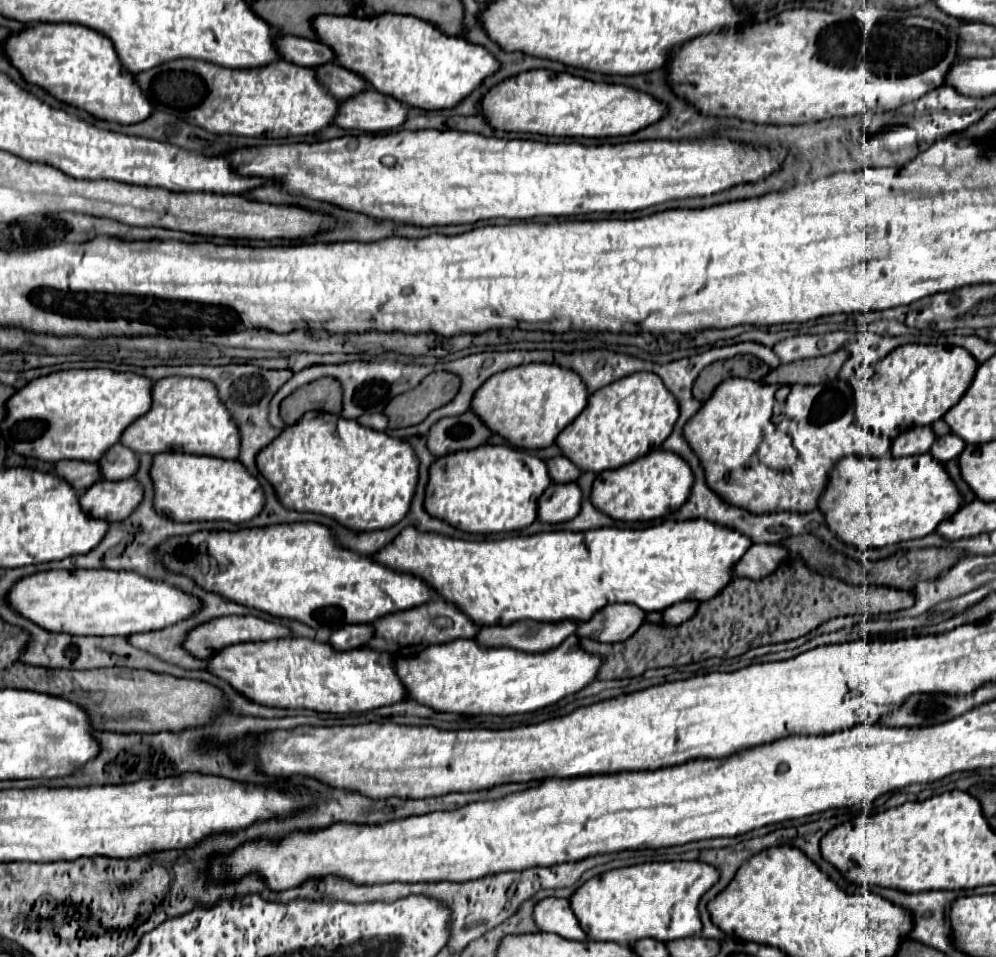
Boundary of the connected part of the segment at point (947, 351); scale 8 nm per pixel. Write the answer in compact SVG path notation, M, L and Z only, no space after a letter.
M901 345L877 363L863 363L853 379L855 415L863 429L895 439L913 427L939 421L967 391L973 381L977 361L963 347L951 345Z

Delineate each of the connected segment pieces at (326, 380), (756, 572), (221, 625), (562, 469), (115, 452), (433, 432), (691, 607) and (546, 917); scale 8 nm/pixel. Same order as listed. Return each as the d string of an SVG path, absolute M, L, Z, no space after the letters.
M321 377L295 389L289 397L285 397L279 405L281 419L285 425L291 425L307 411L325 411L339 413L341 411L341 387L333 377Z
M751 545L751 549L739 561L739 569L735 569L735 577L757 579L765 577L787 557L787 549L779 549L779 545Z
M231 615L231 617L217 617L213 621L207 621L203 625L197 625L195 629L191 629L185 639L183 639L183 649L187 649L193 657L199 659L209 659L213 653L217 653L219 649L233 645L233 643L245 643L245 641L271 641L271 639L281 639L281 637L289 637L289 629L263 621L259 617L253 615Z
M553 457L547 461L547 471L553 483L571 483L577 481L581 471L567 457Z
M117 443L107 449L107 453L99 459L97 465L99 465L99 473L103 479L121 481L121 479L129 479L135 475L139 461L131 449Z
M467 411L457 417L445 417L431 425L427 435L427 449L435 457L443 457L447 453L475 449L491 437L491 431L481 423L481 419Z
M699 601L675 603L663 611L663 621L667 621L667 625L679 625L679 621L691 619L695 615L697 607L699 607Z
M547 897L537 901L533 907L533 919L541 931L557 933L565 939L587 939L583 929L579 929L579 921L575 921L567 899Z

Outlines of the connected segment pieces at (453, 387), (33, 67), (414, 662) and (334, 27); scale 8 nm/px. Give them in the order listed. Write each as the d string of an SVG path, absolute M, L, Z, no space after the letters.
M433 371L429 373L419 387L397 395L393 401L387 403L385 415L389 419L389 429L397 427L411 427L421 423L433 409L449 403L457 389L459 377L447 371Z
M37 23L21 33L9 35L3 41L3 51L27 83L45 89L57 101L83 109L97 119L131 125L147 119L153 111L147 97L139 93L133 75L121 67L111 41L89 27Z
M575 635L547 653L523 653L509 647L485 649L471 641L431 645L409 659L393 661L395 673L407 691L407 699L433 711L459 715L515 715L531 713L577 693L595 679L599 661L575 645Z
M391 13L371 18L317 15L311 19L311 25L313 31L319 33L319 41L333 49L339 65L363 77L377 93L391 95L419 109L455 107L481 79L499 69L499 63L481 45L467 43L459 37L447 37L417 17Z

